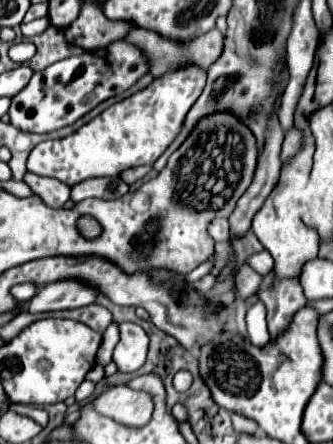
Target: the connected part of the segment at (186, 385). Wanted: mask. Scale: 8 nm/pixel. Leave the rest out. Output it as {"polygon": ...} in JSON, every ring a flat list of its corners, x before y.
{"polygon":[[186,370,178,371,173,378,173,386,176,390,188,390,192,385,193,377]]}

